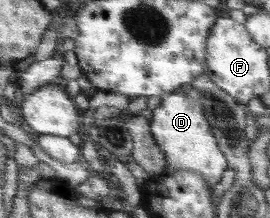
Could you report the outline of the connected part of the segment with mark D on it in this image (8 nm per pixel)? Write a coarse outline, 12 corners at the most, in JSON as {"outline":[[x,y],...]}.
{"outline":[[163,96],[150,130],[166,154],[162,175],[192,169],[213,186],[229,163],[203,104]]}

